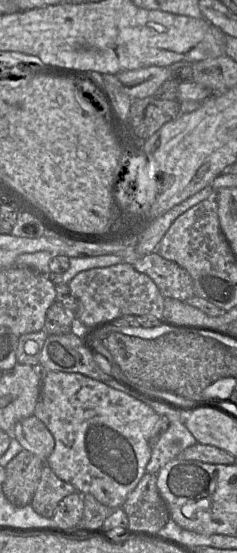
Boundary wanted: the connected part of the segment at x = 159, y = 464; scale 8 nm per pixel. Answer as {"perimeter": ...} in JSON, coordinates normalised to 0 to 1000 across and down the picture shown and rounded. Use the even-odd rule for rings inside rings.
{"perimeter":[[[633,723],[629,734],[671,752],[696,752],[713,759],[709,776],[641,810],[633,832],[616,843],[616,855],[662,857],[696,839],[831,797],[776,767],[776,749]]]}

